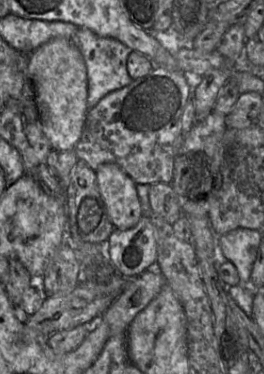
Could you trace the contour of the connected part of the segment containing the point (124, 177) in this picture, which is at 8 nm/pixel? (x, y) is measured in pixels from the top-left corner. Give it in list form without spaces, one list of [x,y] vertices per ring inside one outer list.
[[[114,163],[101,164],[95,173],[100,195],[115,229],[134,227],[143,215],[137,184]]]

